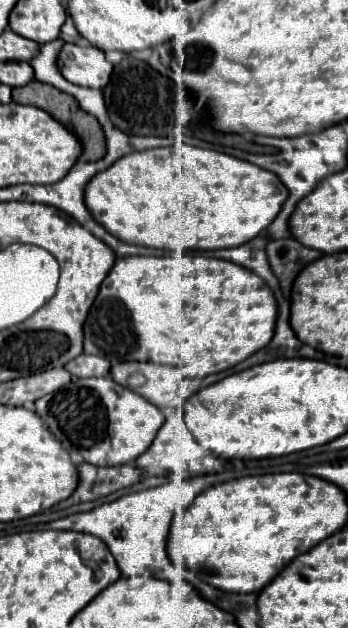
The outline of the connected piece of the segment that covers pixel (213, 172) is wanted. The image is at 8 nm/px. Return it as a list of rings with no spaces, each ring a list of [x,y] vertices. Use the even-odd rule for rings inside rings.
[[[177,141],[173,147],[133,151],[113,167],[97,173],[83,189],[83,201],[93,219],[121,241],[165,251],[209,251],[243,245],[267,229],[287,197],[285,185],[273,173],[231,155],[199,149]]]

